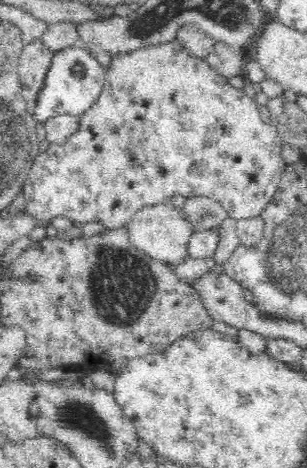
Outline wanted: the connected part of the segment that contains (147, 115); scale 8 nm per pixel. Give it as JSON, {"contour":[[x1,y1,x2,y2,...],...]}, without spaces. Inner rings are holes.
{"contour":[[176,41,166,43,166,46,153,45,127,53,117,53,111,57,111,63,104,72,105,81,104,88,96,102,80,116,80,129,72,135,67,142,56,144,50,142,50,146,46,151,38,153,33,158,32,168,29,169,28,177,23,185,21,185,21,197,26,202,26,208,39,219,52,220,56,216,66,216,76,220,77,224,83,224,99,220,105,227,115,229,116,227,124,227,129,224,135,213,140,208,149,205,160,205,168,200,168,196,172,194,182,194,182,196,190,196,190,194,204,194,218,201,233,219,241,219,254,215,261,215,266,206,274,199,277,186,281,180,284,170,287,168,284,158,282,158,282,138,278,134,278,130,269,123,262,121,259,106,254,99,246,95,244,89,234,88,228,83,228,79,217,73,205,59,195,57,186,50,178,48],[232,172,232,180,226,176]]}

